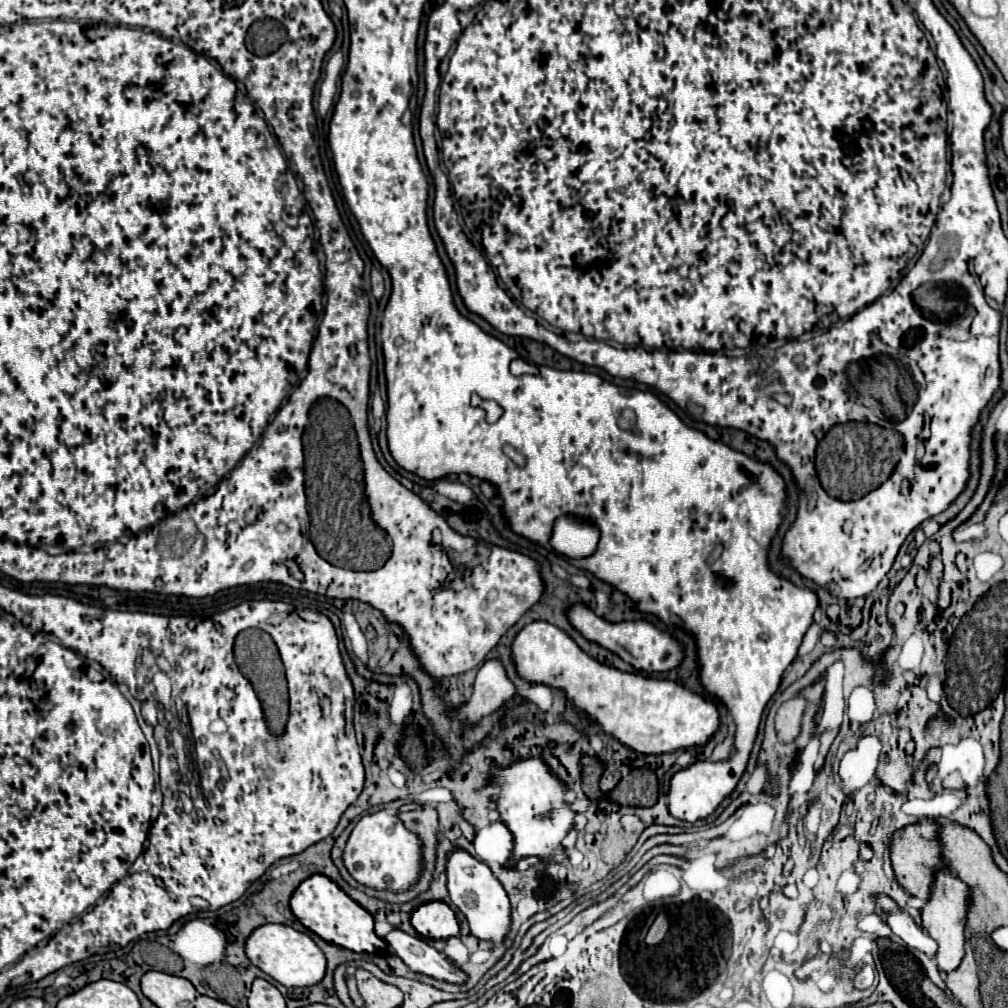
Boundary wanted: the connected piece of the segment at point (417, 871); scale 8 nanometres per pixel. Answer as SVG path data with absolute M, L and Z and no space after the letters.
M387 811L369 813L361 817L343 851L343 863L349 875L375 891L395 891L403 893L409 891L415 883L419 883L423 873L423 853L421 853L421 839L417 833L409 831L397 815Z

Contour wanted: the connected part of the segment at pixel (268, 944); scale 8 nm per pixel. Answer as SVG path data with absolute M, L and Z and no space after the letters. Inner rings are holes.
M269 923L255 929L255 933L251 933L251 937L247 939L245 953L255 967L259 967L263 973L267 973L285 987L293 987L293 985L313 987L325 977L327 971L327 959L323 951L315 945L315 941L307 933L295 931L289 925Z

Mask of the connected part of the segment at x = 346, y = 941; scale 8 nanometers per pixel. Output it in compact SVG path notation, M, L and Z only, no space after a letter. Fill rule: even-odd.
M313 875L305 879L291 897L291 909L295 917L301 921L303 927L319 935L323 941L339 945L343 949L351 949L355 953L369 953L369 955L385 955L387 943L385 939L377 937L373 931L373 917L351 897L347 897L329 877Z

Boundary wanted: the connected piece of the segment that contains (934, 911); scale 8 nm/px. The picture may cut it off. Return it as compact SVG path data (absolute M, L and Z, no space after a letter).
M939 873L939 881L935 881L935 897L927 901L927 907L921 911L923 927L929 935L939 943L937 949L937 965L941 971L953 971L965 957L965 923L967 911L971 905L971 889L957 875Z

